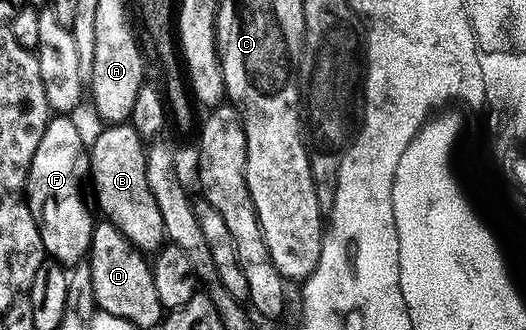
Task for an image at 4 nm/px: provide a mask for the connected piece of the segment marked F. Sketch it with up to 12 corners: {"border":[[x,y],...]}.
{"border":[[70,116],[49,119],[26,189],[45,253],[88,255],[89,149]]}

